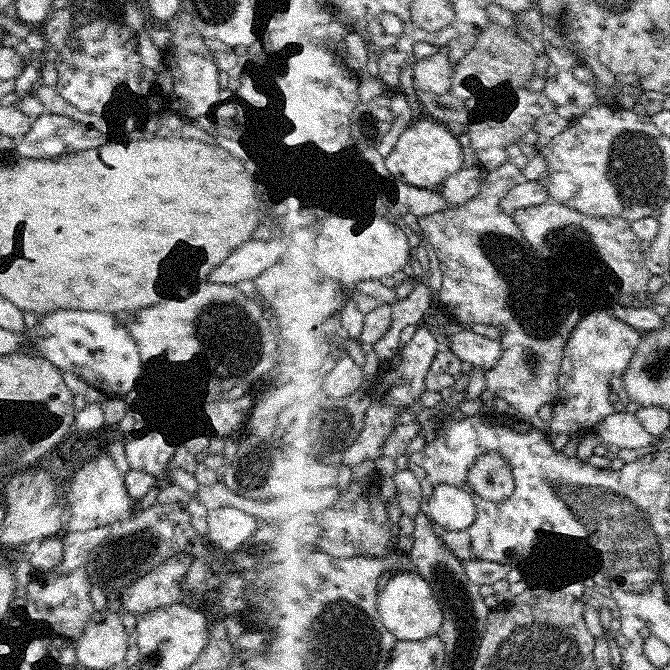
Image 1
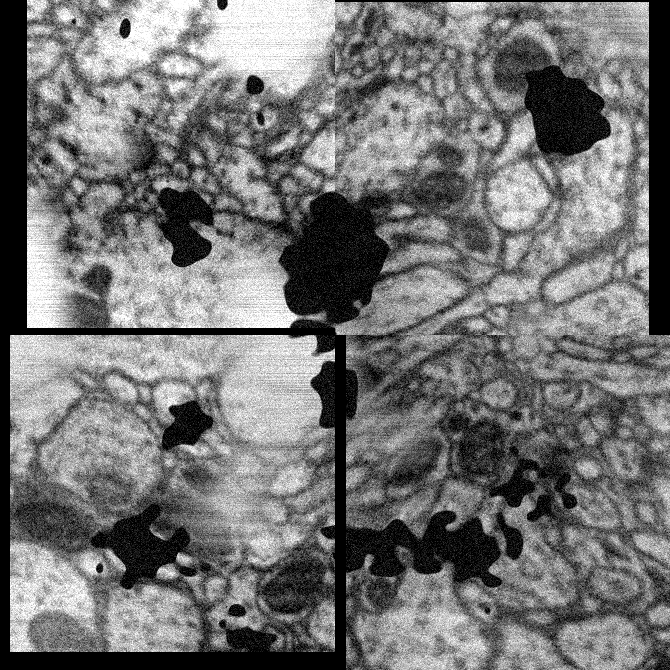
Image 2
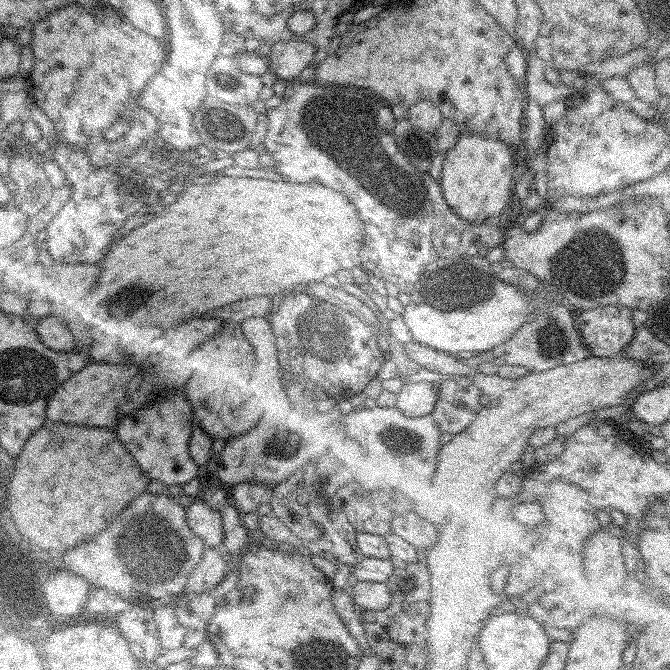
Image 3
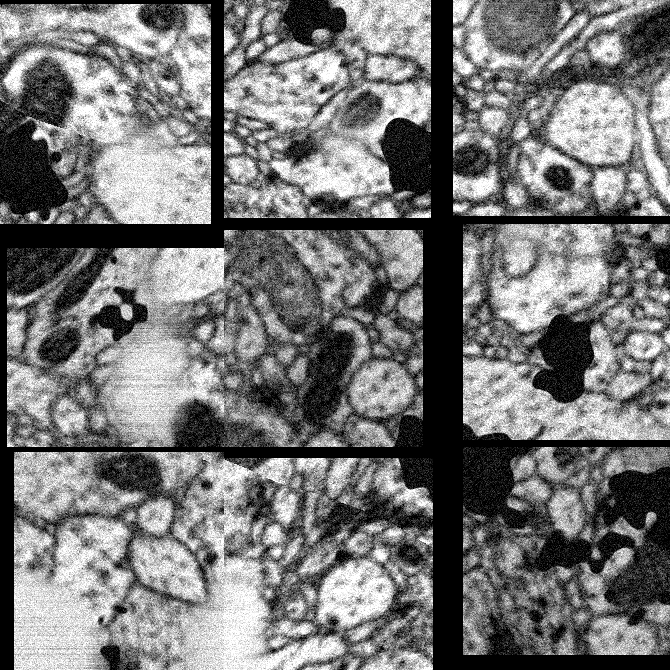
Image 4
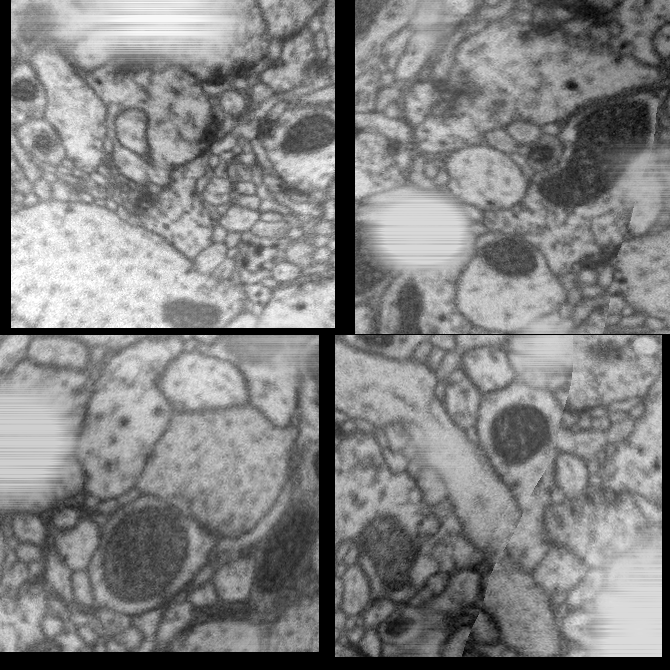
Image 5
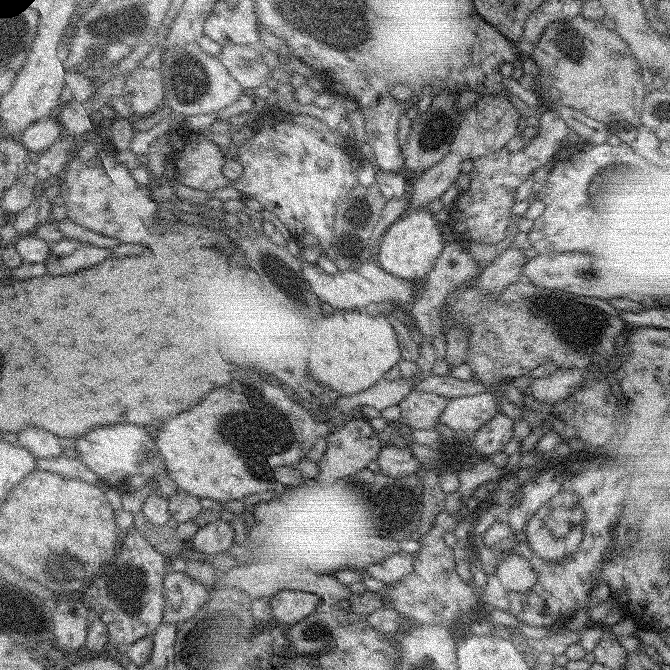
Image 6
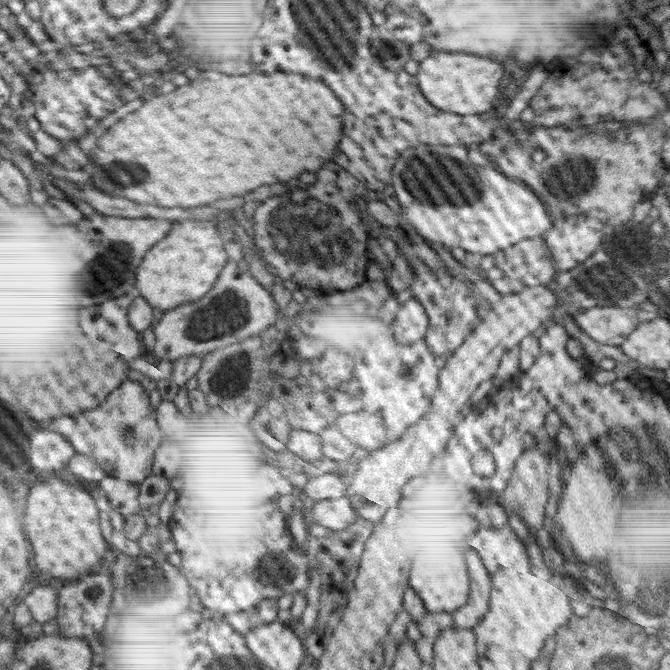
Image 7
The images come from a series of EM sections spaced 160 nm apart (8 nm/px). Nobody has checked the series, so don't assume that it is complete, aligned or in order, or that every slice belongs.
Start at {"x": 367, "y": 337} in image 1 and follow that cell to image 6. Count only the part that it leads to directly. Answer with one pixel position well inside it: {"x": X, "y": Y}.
{"x": 421, "y": 410}

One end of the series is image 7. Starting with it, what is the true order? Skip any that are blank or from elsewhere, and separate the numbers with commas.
7, 3, 5, 4, 1, 6, 2

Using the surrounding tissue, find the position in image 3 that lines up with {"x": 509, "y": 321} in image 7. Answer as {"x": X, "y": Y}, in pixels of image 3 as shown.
{"x": 531, "y": 405}

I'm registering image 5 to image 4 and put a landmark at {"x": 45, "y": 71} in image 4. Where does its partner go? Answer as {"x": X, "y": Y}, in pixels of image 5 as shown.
{"x": 610, "y": 128}

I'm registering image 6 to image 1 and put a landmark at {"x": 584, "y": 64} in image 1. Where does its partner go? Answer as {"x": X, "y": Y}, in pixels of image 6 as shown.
{"x": 553, "y": 106}

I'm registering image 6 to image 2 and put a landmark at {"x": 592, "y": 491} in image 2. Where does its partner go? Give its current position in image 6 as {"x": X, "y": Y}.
{"x": 508, "y": 521}

